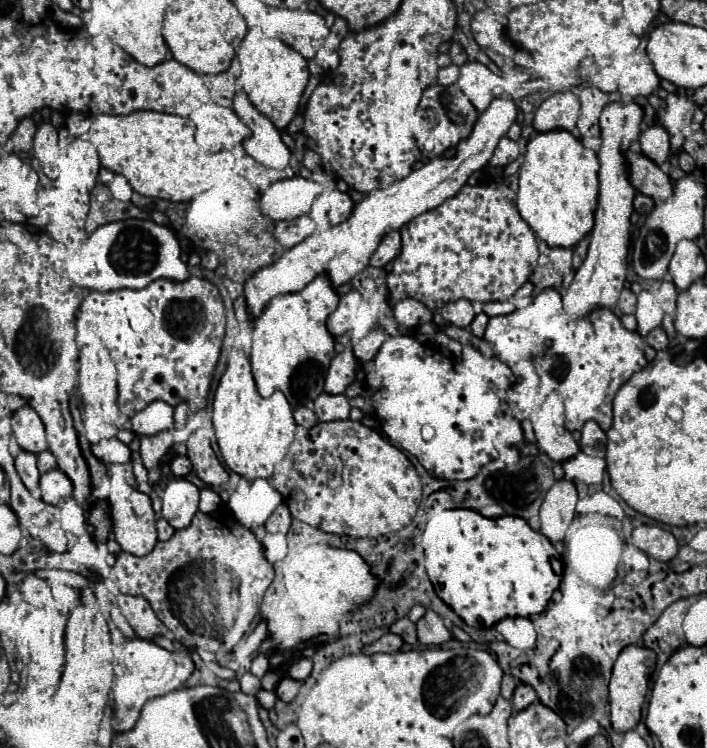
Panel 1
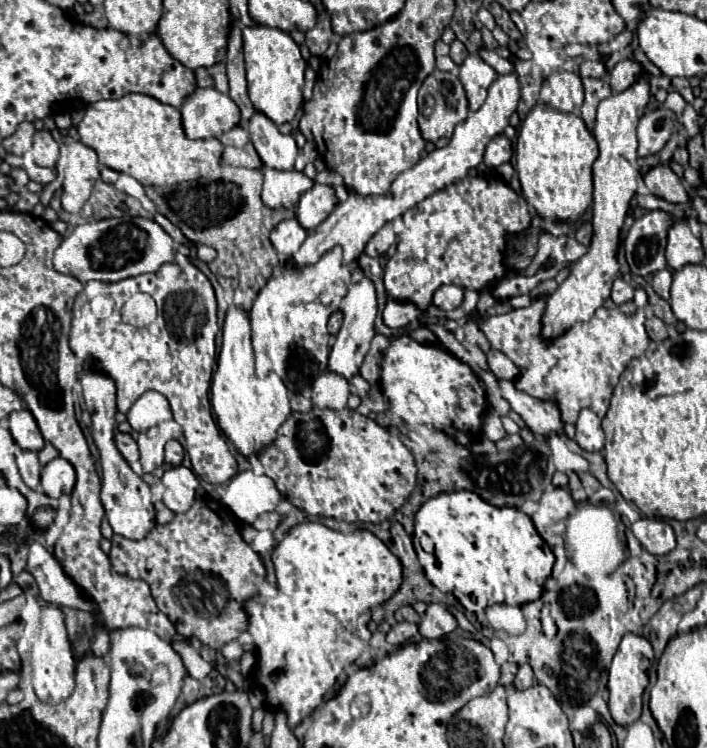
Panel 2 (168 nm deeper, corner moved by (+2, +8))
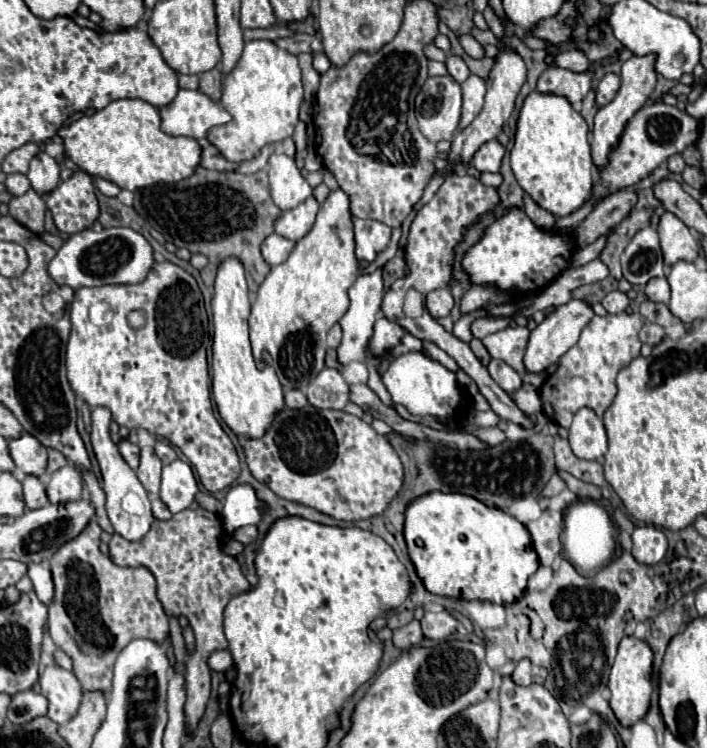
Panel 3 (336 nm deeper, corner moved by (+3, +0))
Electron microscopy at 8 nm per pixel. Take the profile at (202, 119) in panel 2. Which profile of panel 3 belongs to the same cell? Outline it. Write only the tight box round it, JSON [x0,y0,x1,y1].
[161,89,231,137]

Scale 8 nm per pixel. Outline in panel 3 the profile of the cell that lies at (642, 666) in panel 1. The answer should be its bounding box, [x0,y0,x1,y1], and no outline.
[609,637,653,727]

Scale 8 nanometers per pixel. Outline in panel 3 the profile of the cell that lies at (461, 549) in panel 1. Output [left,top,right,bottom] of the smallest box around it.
[405,493,539,605]

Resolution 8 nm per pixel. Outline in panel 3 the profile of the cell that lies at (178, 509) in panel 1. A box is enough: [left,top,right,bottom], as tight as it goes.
[161,461,197,513]

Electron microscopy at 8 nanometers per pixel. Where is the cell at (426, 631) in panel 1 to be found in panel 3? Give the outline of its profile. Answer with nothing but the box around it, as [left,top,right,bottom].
[421,611,457,639]

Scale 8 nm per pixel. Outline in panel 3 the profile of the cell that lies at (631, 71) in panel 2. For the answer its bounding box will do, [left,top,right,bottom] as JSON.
[597,73,621,107]

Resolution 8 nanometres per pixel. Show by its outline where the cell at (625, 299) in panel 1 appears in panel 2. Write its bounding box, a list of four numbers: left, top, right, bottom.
[610,277,632,305]

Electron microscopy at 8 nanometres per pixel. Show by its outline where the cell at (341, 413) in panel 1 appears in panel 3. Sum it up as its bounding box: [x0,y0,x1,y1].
[307,369,349,409]

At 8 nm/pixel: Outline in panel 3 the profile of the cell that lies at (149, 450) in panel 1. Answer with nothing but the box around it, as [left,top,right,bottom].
[137,447,161,493]

